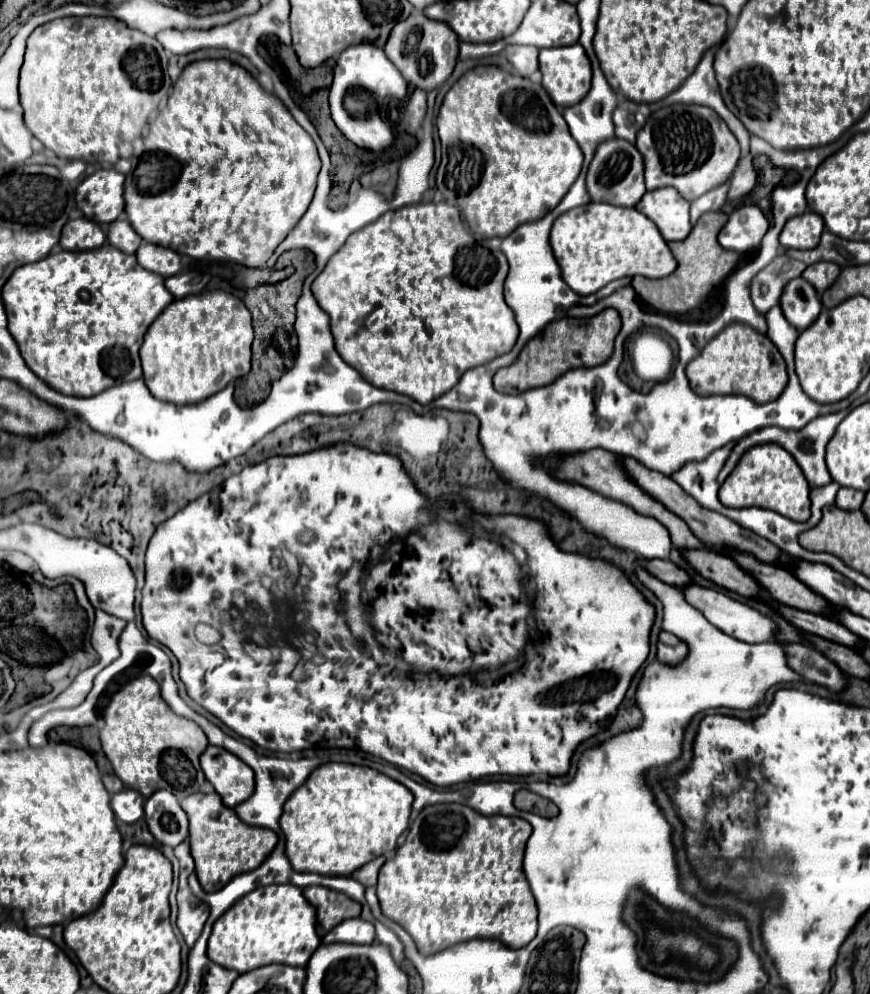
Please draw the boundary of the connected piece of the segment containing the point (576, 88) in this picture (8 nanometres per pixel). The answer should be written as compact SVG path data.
M580 43L568 47L556 47L552 51L540 51L542 85L560 107L578 103L590 89L592 69Z

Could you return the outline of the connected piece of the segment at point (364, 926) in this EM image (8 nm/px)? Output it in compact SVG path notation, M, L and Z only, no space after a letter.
M356 917L356 919L346 919L344 923L336 925L324 939L322 943L356 943L356 945L366 945L374 941L374 925Z

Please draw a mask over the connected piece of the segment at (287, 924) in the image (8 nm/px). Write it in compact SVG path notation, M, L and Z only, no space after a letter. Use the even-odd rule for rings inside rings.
M268 885L244 895L214 923L208 939L208 957L220 967L238 973L248 973L270 963L304 967L318 945L316 911L312 911L302 891L294 885Z

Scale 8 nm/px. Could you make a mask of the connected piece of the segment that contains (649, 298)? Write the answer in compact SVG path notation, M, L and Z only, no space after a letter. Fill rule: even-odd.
M704 213L698 223L692 227L690 235L682 241L674 241L668 243L670 251L674 251L674 257L678 261L678 267L672 275L664 277L664 279L644 279L644 277L634 277L632 279L632 287L634 291L646 301L650 303L654 309L658 309L660 313L686 313L694 307L700 305L700 301L716 287L720 285L736 267L738 263L738 253L734 251L726 251L724 247L720 247L720 243L716 241L718 231L722 229L722 225L728 221L726 213Z

